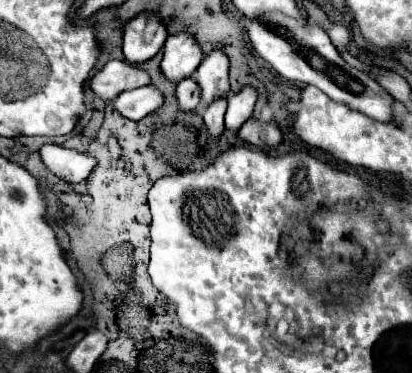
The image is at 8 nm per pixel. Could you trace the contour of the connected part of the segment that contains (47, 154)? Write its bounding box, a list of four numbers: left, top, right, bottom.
[42,144,96,182]

